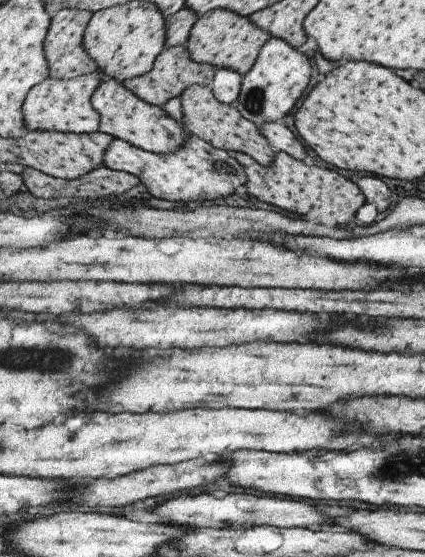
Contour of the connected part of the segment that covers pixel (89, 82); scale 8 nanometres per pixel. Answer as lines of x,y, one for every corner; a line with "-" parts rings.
98,69
89,75
73,79
55,79
48,77
36,85
26,98
24,116
30,131
62,131
65,133
95,133
100,131
100,111
92,104
92,97
106,80
107,74

